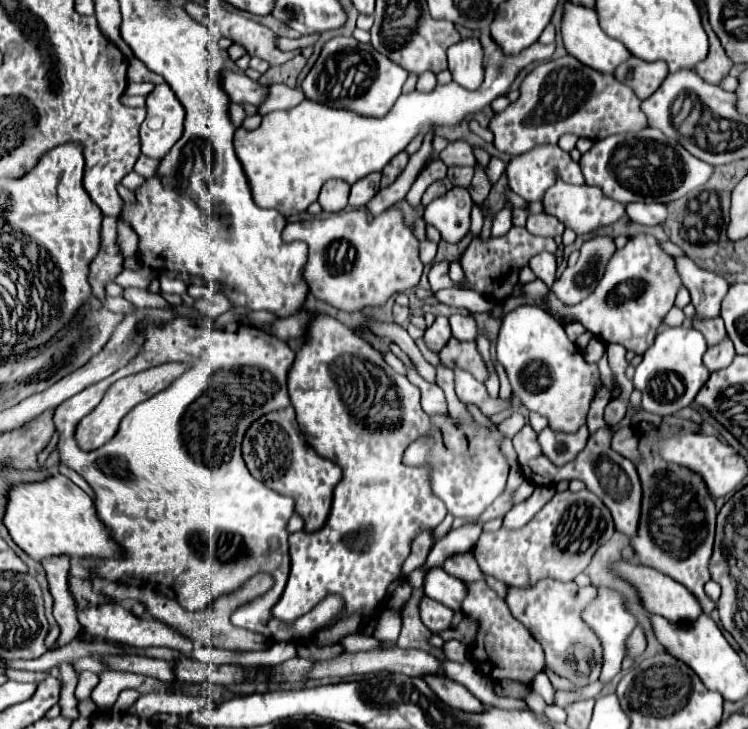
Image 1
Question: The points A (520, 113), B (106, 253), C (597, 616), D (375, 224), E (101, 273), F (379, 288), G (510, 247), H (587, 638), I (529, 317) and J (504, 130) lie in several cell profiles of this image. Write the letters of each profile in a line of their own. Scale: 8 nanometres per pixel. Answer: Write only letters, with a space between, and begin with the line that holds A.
A J
B E
C
D F
G
H
I

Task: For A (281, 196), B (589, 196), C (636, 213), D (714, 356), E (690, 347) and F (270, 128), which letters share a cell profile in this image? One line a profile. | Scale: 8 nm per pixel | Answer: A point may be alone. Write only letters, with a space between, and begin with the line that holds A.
A F
B
C
D
E

